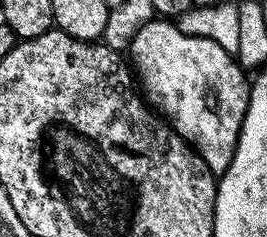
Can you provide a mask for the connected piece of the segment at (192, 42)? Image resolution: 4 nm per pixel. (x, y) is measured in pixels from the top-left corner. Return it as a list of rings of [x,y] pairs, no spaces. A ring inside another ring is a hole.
[[[154,19],[146,23],[146,27],[142,27],[138,35],[134,35],[130,46],[131,53],[130,61],[134,66],[135,76],[149,106],[162,115],[173,131],[204,160],[212,174],[224,173],[234,159],[234,151],[238,147],[242,123],[248,110],[250,77],[240,68],[239,61],[233,54],[218,47],[218,43],[214,43],[212,39],[186,35],[180,30],[179,24],[168,19]]]

